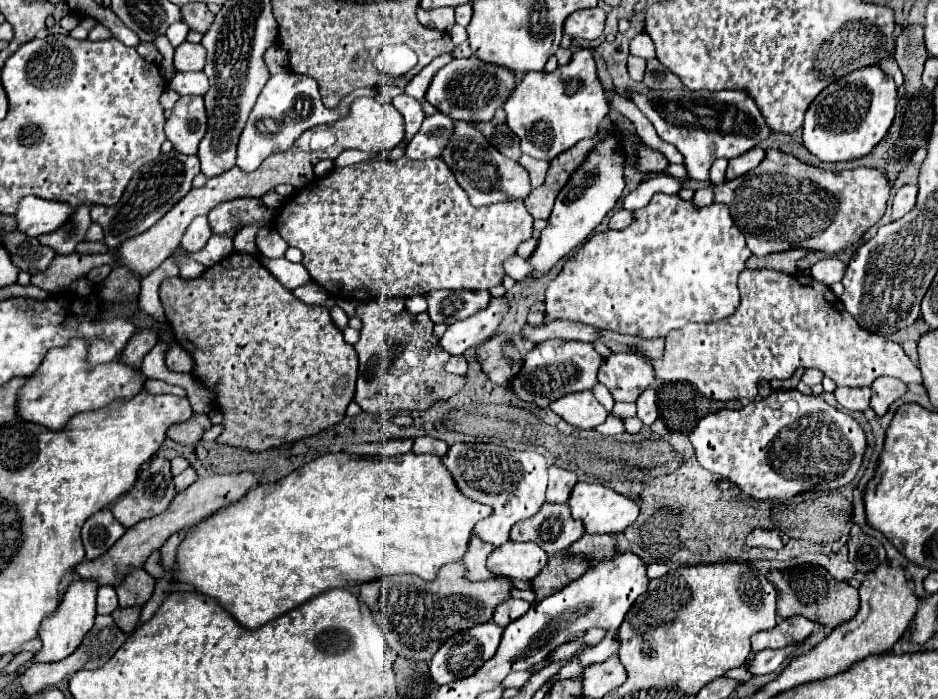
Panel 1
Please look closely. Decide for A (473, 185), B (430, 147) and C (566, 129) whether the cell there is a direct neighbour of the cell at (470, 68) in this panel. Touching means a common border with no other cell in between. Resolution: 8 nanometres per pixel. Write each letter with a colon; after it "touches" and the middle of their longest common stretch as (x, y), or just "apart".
A: touches (466, 121)
B: touches (446, 115)
C: touches (510, 92)

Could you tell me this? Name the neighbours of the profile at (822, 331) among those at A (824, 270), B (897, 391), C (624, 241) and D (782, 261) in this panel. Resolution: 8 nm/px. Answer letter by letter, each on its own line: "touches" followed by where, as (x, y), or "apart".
A: touches (818, 280)
B: touches (890, 376)
C: touches (716, 320)
D: touches (773, 270)

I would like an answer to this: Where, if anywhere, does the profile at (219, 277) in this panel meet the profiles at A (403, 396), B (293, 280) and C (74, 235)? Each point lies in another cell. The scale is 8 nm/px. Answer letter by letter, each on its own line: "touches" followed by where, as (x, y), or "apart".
A: touches (357, 371)
B: touches (273, 275)
C: apart

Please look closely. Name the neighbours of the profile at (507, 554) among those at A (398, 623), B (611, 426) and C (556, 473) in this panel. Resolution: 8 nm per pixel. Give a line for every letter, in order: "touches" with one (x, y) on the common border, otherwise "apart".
A: touches (502, 577)
B: apart
C: apart

